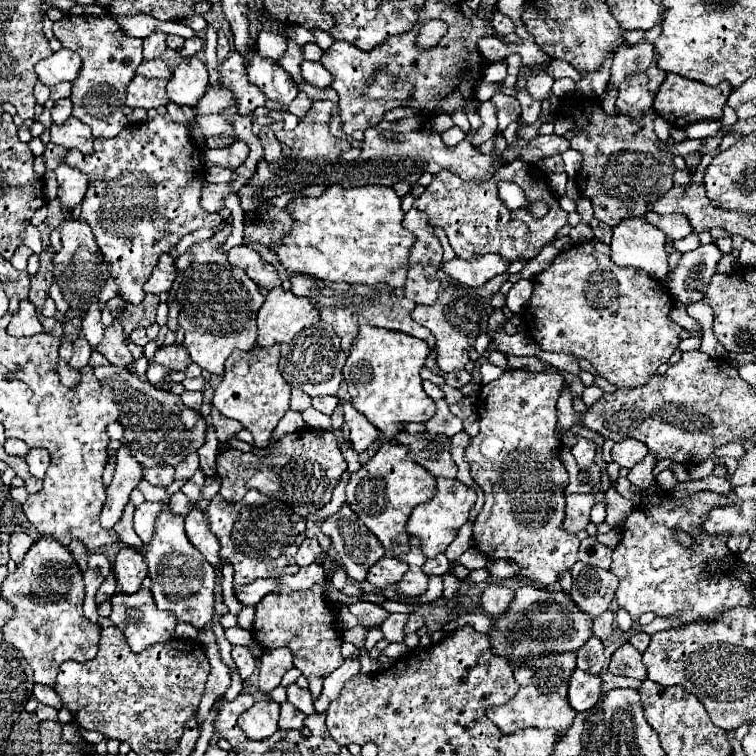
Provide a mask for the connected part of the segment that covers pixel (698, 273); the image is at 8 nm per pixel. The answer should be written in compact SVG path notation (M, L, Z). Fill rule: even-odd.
M716 244L698 246L692 252L682 254L678 266L670 272L670 294L682 306L700 302L706 294L708 282L716 272L722 252Z

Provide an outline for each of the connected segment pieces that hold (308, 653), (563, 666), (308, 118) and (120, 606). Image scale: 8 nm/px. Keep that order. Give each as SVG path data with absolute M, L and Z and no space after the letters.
M320 584L312 586L306 592L294 592L288 586L276 588L274 592L266 594L262 602L256 606L254 618L254 640L262 648L276 648L288 646L294 654L294 666L308 678L312 698L318 698L322 692L322 682L330 676L336 668L344 664L340 654L342 646L342 632L338 624L338 608L326 600L324 590Z
M564 652L564 654L542 654L540 658L532 658L526 666L514 668L514 678L520 684L518 692L510 698L508 704L502 706L490 706L486 710L486 716L504 732L512 734L522 728L534 726L534 728L554 728L558 734L566 734L566 730L572 726L576 710L568 704L568 682L576 668L576 654Z
M330 100L315 101L300 124L292 131L283 129L278 132L277 139L292 147L296 156L308 156L312 160L314 156L324 156L326 160L336 162L340 152L350 150L350 144L348 140L340 140L330 134L329 120L333 107L334 103Z
M140 588L136 594L116 594L112 596L112 614L110 620L114 622L114 626L118 626L126 640L128 646L134 652L142 652L152 644L158 642L168 642L174 638L174 628L176 628L176 616L172 612L162 612L158 610L152 592L148 588Z

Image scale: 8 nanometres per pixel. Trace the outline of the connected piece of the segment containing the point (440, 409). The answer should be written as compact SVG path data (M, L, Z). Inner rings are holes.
M438 400L436 414L426 422L426 428L430 434L444 434L450 438L462 430L462 420L448 410L446 400Z

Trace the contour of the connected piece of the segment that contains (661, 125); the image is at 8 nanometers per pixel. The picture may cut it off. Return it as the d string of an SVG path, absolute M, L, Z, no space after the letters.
M660 116L654 121L654 130L659 140L666 141L670 137L671 125Z

